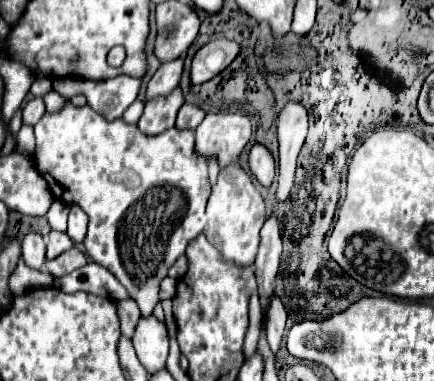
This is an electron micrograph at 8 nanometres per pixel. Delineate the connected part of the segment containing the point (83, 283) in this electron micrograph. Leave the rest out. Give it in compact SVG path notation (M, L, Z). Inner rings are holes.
M94 262L70 272L64 278L58 278L54 282L54 288L70 294L70 292L88 292L88 294L96 294L96 296L106 296L110 300L128 300L128 292L124 290L124 286L114 278L114 274L110 274L108 270L104 270L102 266L96 266Z

